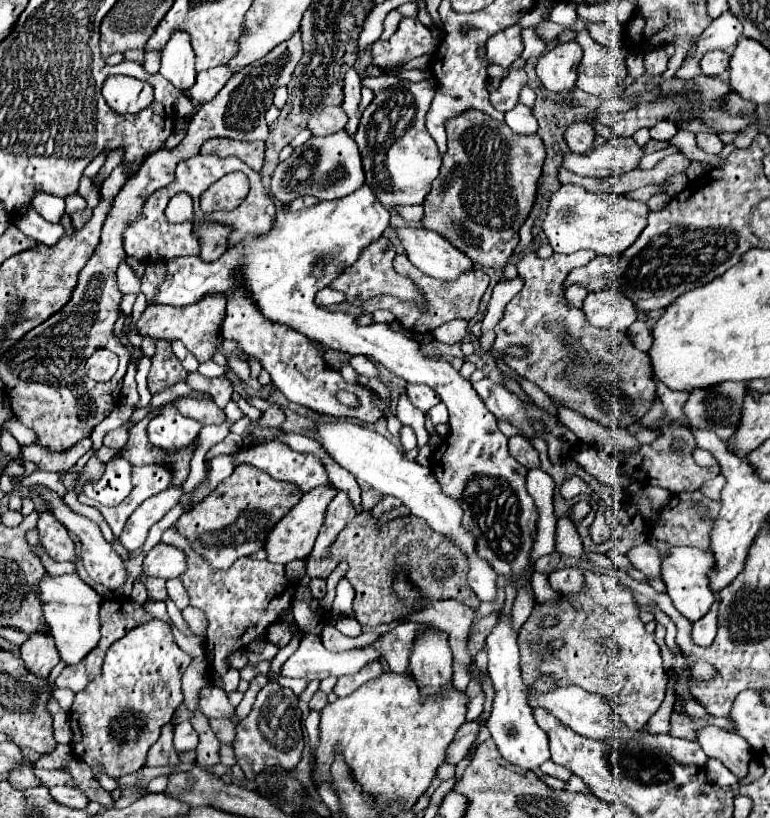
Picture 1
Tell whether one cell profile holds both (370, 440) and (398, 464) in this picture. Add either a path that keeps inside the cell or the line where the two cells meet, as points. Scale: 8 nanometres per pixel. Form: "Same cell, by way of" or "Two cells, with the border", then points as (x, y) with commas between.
Same cell, by way of (384, 453)

